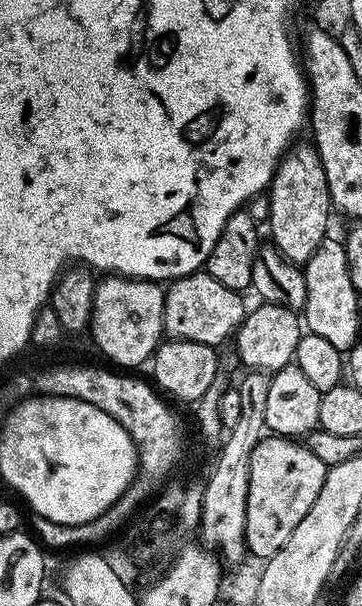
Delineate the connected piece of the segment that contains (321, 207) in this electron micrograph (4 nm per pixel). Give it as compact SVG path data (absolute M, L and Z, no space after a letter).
M300 143L291 145L283 155L268 187L270 196L268 229L272 234L271 241L281 255L288 262L302 266L327 237L332 207L323 162L311 143Z

